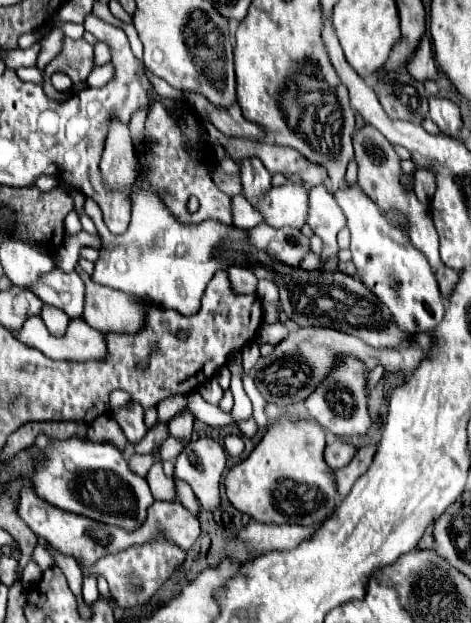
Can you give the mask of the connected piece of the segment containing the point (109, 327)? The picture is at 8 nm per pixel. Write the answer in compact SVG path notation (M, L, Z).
M78 263L75 271L87 285L83 319L93 329L103 333L139 333L139 329L143 329L149 313L141 299L131 293L119 293L117 289L95 285Z

